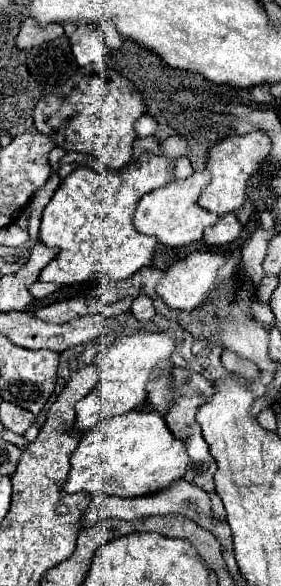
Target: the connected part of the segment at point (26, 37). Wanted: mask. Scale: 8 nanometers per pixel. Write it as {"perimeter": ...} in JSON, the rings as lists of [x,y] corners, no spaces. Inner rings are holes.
{"perimeter":[[[26,18],[22,22],[20,32],[18,32],[16,46],[26,50],[26,48],[40,46],[40,44],[44,44],[48,40],[56,40],[58,36],[62,36],[62,26],[60,24],[50,24],[48,28],[38,28],[30,18]]]}

